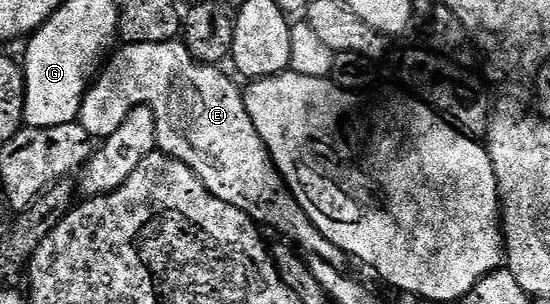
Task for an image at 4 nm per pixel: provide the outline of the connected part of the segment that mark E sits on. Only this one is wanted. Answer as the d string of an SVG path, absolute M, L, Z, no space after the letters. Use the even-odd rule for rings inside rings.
M181 40L159 44L130 42L120 48L121 51L118 49L104 63L103 69L85 93L79 121L90 138L94 140L108 138L123 124L134 106L149 106L155 116L156 149L162 154L187 164L187 168L191 168L191 172L199 176L201 183L216 198L239 208L262 227L270 226L271 229L286 234L291 241L298 242L293 244L300 247L306 255L321 258L335 267L340 267L341 261L346 261L347 255L335 244L331 244L331 240L321 235L319 228L315 228L313 221L305 215L303 208L295 200L295 196L285 183L285 178L277 171L277 165L273 163L273 158L263 144L255 124L251 124L251 116L245 107L242 87L240 85L237 87L221 71L220 65L197 61Z

